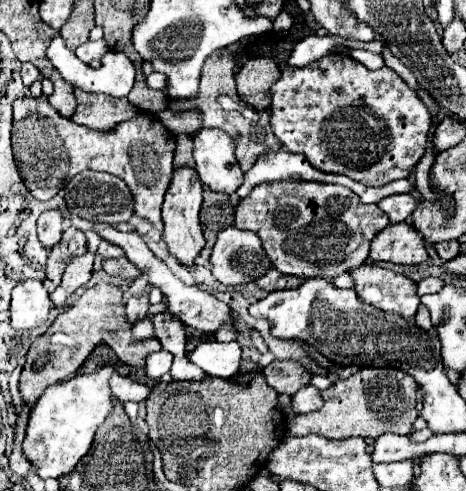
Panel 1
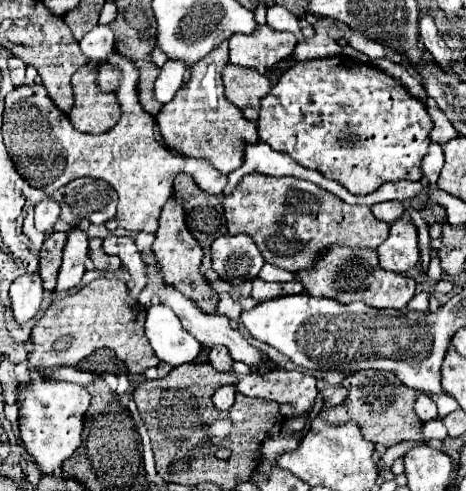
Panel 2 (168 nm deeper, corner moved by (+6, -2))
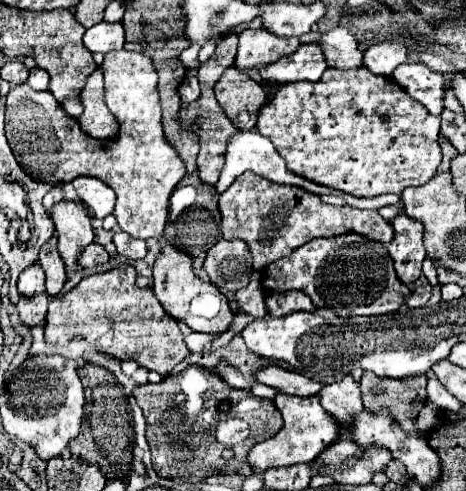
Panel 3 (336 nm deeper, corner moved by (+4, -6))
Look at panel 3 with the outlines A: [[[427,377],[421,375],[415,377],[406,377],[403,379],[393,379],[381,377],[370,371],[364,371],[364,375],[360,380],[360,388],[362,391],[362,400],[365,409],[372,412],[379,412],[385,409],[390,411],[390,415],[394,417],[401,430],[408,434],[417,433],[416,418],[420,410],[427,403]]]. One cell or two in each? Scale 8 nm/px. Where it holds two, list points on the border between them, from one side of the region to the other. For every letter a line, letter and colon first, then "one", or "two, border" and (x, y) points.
A: one

